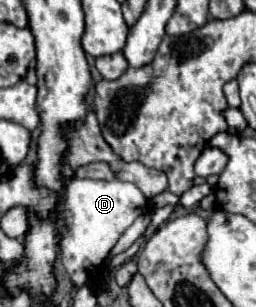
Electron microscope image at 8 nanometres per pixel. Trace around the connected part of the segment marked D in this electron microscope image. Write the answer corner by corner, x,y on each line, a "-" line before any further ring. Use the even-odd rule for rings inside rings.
72,178
64,192
62,210
58,216
62,264
76,286
88,284
102,268
110,250
124,230
148,210
146,196
132,182
124,180
80,180

